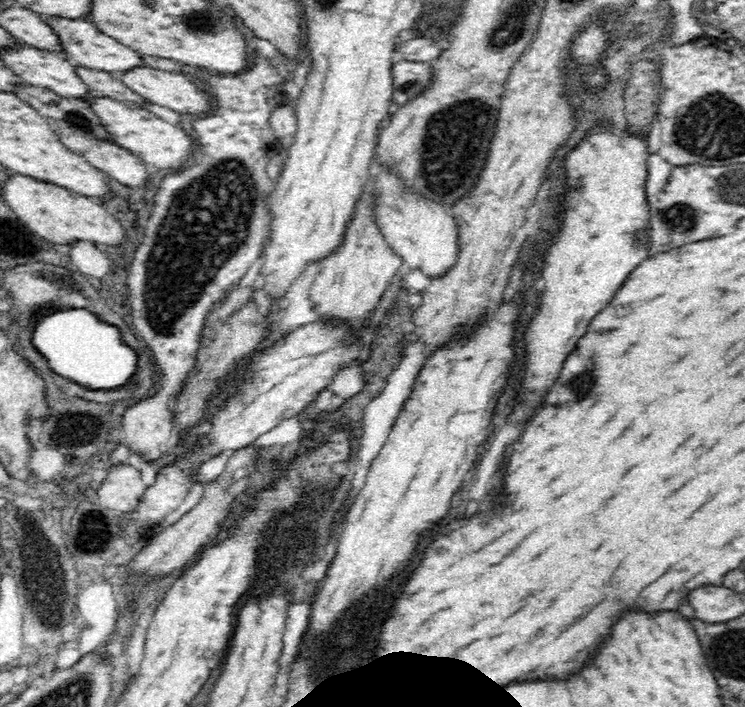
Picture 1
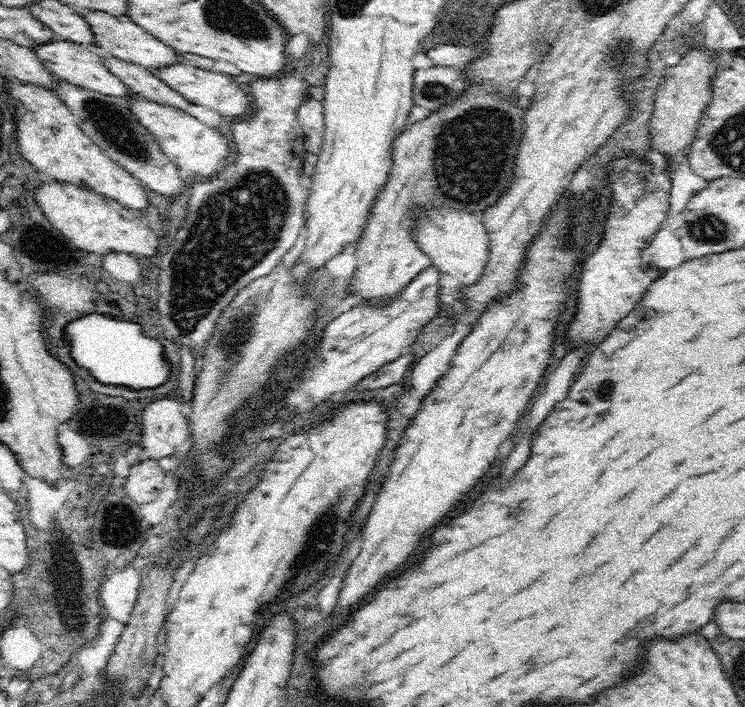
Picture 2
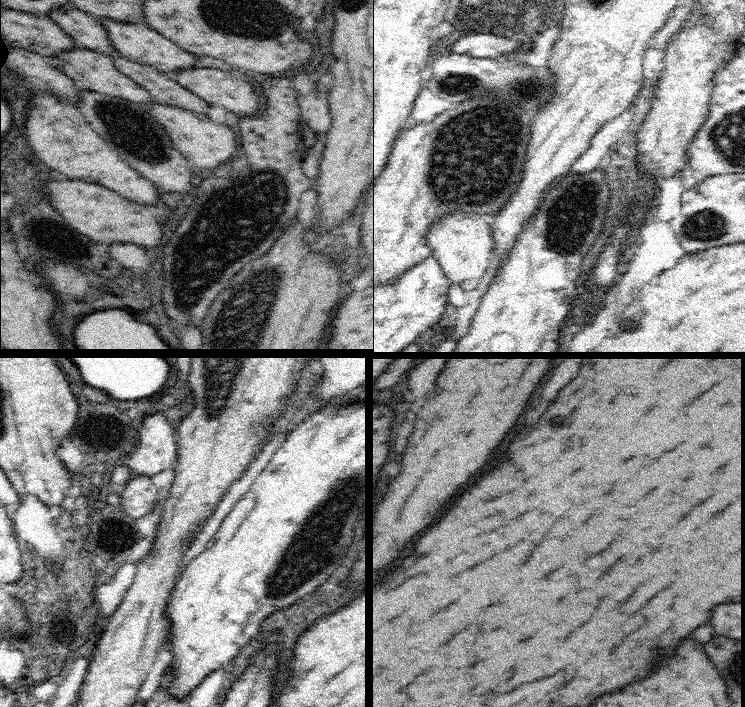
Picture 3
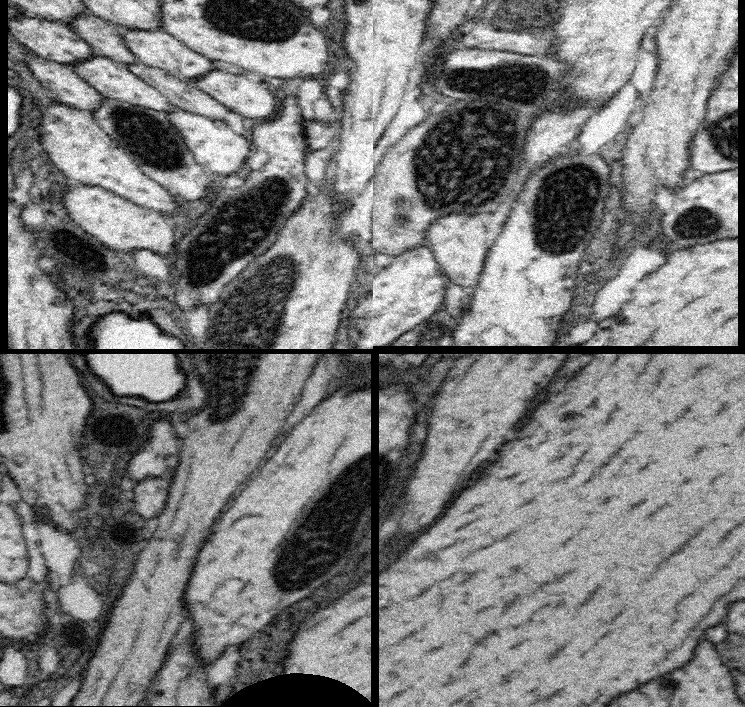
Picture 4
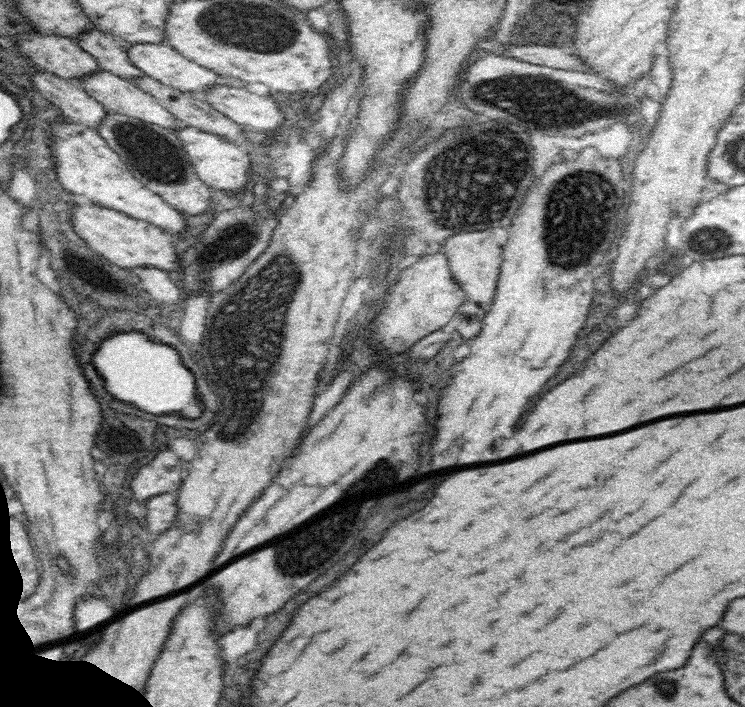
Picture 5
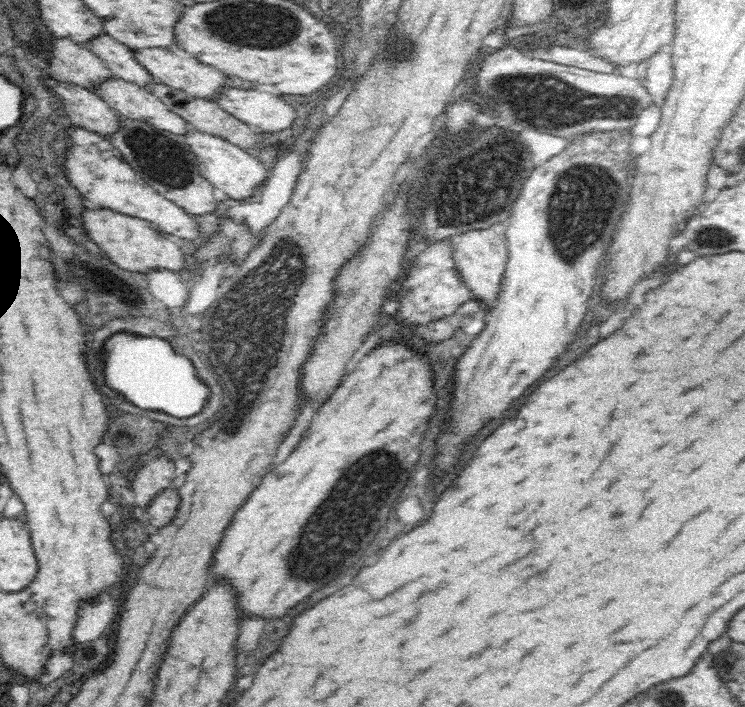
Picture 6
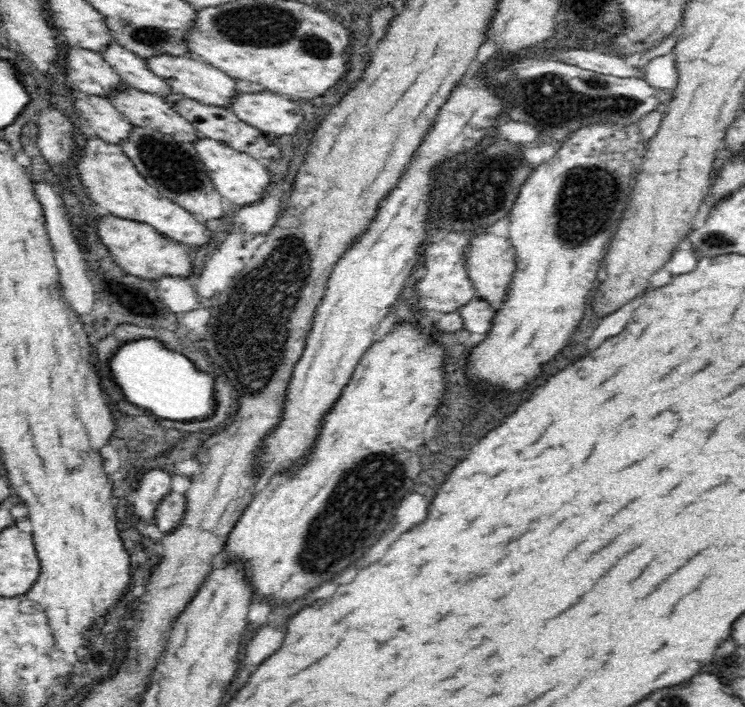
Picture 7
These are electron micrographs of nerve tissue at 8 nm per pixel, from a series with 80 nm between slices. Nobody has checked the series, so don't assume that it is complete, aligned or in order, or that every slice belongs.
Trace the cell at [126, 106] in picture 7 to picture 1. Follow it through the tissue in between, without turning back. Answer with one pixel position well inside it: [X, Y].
[49, 71]

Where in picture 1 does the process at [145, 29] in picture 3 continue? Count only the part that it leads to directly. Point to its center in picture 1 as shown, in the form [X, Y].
[86, 46]

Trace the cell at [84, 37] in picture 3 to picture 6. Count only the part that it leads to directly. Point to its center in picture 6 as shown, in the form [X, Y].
[122, 60]

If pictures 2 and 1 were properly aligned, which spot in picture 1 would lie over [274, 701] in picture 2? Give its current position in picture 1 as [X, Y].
[261, 701]

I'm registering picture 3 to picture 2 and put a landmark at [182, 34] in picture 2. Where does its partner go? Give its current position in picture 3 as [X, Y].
[184, 31]

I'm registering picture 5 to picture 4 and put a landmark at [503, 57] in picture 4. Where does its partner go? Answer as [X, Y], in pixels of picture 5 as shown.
[511, 68]

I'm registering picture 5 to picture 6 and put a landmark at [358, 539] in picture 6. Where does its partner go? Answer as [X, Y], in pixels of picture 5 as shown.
[353, 524]

